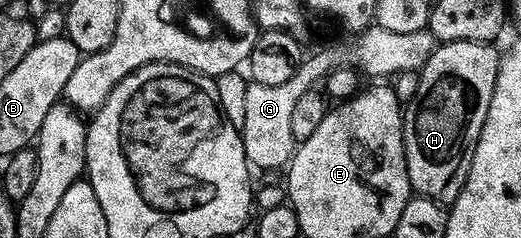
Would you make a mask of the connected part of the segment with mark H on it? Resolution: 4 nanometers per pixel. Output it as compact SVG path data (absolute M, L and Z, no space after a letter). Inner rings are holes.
M445 41L437 44L434 52L428 56L428 62L419 70L420 82L402 109L404 154L413 194L439 203L451 203L462 191L478 139L482 135L482 127L486 123L486 111L490 111L490 99L494 99L494 87L498 83L502 53L496 47L482 41Z

